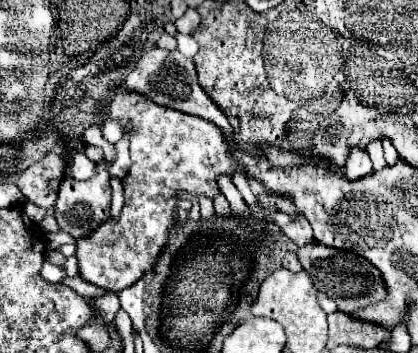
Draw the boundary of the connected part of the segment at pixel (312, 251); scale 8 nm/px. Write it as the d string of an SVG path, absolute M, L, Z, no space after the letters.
M311 242L307 246L301 246L297 250L297 256L303 264L303 270L311 274L311 280L317 290L325 292L329 298L333 298L341 312L355 312L369 308L373 304L379 304L387 296L387 286L381 276L381 272L363 256L357 256L355 252L331 248L319 242Z

